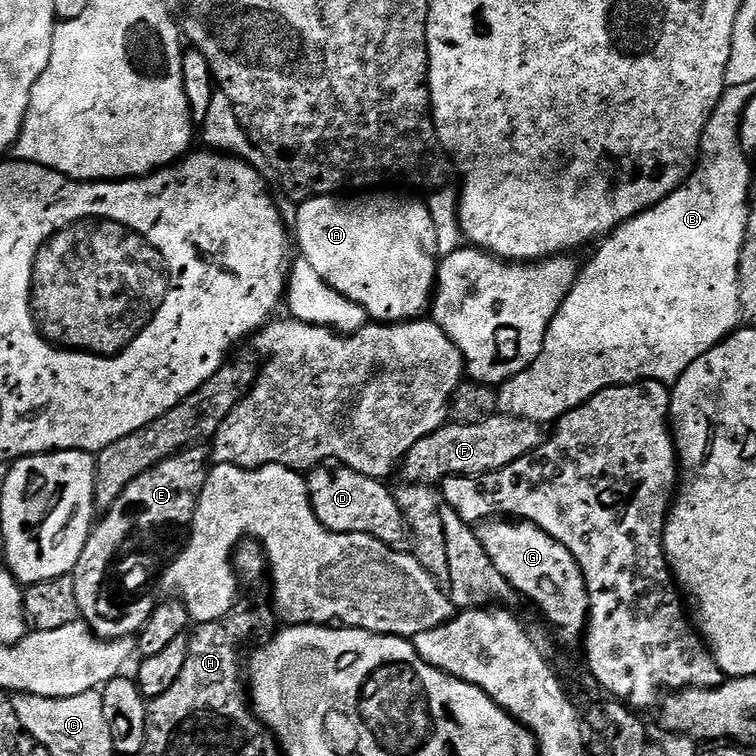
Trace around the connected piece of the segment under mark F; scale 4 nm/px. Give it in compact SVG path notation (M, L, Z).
M503 414L494 415L473 424L445 423L444 427L434 430L434 434L414 442L414 446L406 453L402 461L403 479L410 484L436 486L448 476L483 476L486 472L496 472L500 468L510 466L510 462L518 462L518 458L532 452L542 442L540 432L542 432L541 425L535 424L532 420Z

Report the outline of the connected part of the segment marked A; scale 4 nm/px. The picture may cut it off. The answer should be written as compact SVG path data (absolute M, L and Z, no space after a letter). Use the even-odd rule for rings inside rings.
M372 190L367 194L352 194L347 200L347 195L337 194L335 196L309 196L303 201L304 205L296 208L296 219L294 221L294 244L300 247L299 255L314 266L314 274L322 278L326 284L342 294L347 300L353 300L358 306L367 310L373 321L381 324L398 324L405 320L414 320L425 315L436 287L436 269L438 257L436 255L436 235L434 234L434 218L430 214L427 203L423 199L415 200L412 196L395 196L392 190Z

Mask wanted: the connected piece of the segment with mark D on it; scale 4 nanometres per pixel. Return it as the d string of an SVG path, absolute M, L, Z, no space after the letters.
M317 466L307 473L308 497L312 503L314 514L322 526L332 532L353 532L354 534L370 534L391 548L403 549L409 543L410 533L404 522L402 510L398 510L398 502L393 489L387 488L387 483L375 480L369 476L358 474L354 470L340 466Z

